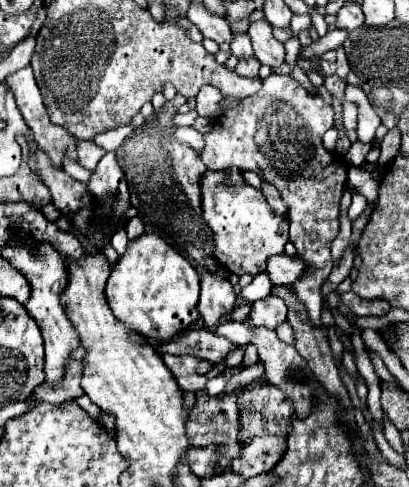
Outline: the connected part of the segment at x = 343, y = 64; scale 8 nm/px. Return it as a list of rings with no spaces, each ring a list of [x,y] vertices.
[[[338,47],[338,49],[336,49],[336,55],[338,55],[338,59],[336,59],[336,67],[338,67],[338,71],[336,71],[336,73],[338,73],[342,79],[346,79],[348,71],[350,71],[350,65],[348,65],[346,55],[344,55],[344,49]]]

